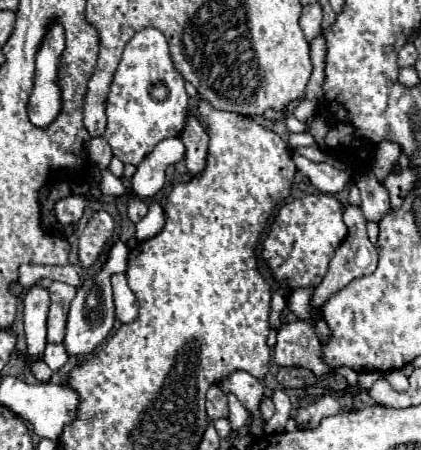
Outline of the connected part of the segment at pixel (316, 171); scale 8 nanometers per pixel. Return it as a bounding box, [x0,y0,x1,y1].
[294,155,352,193]

